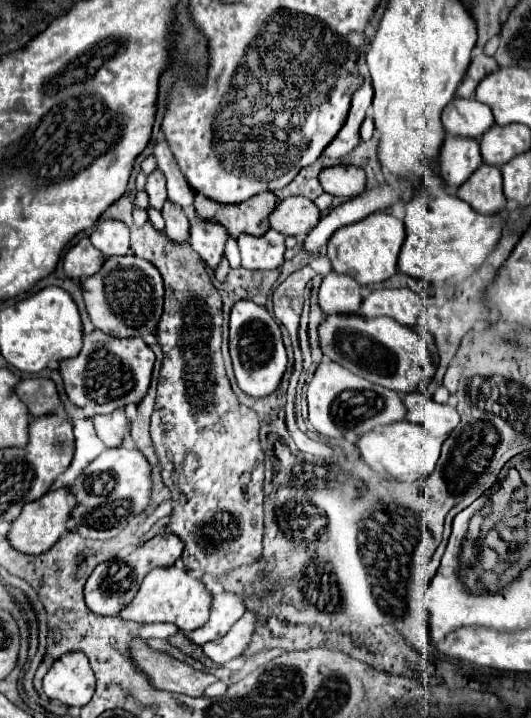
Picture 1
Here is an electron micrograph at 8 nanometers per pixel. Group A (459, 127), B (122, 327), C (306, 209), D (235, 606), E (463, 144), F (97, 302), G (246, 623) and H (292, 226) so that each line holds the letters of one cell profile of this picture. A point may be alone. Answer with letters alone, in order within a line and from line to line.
A
B F
C H
D
E
G

